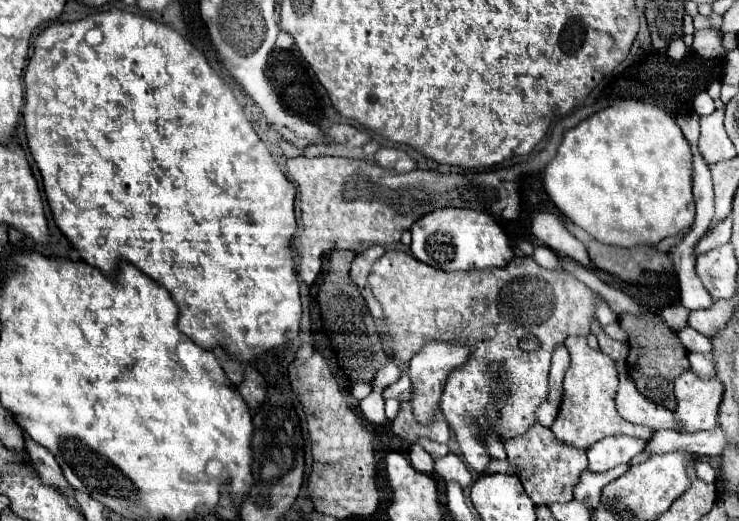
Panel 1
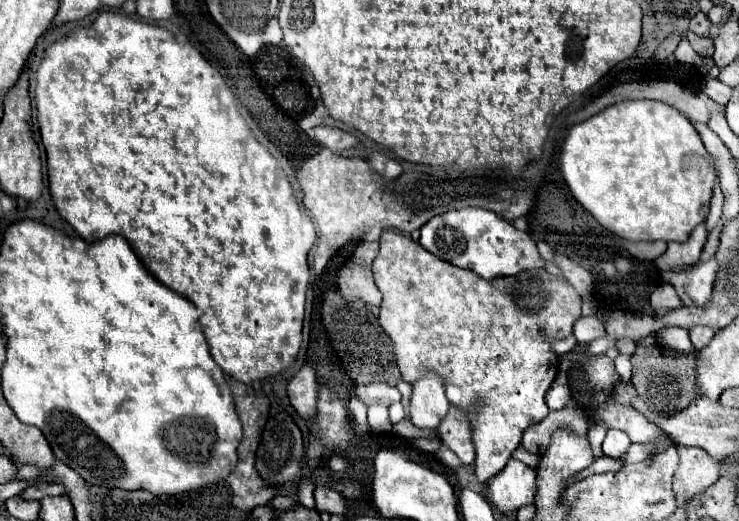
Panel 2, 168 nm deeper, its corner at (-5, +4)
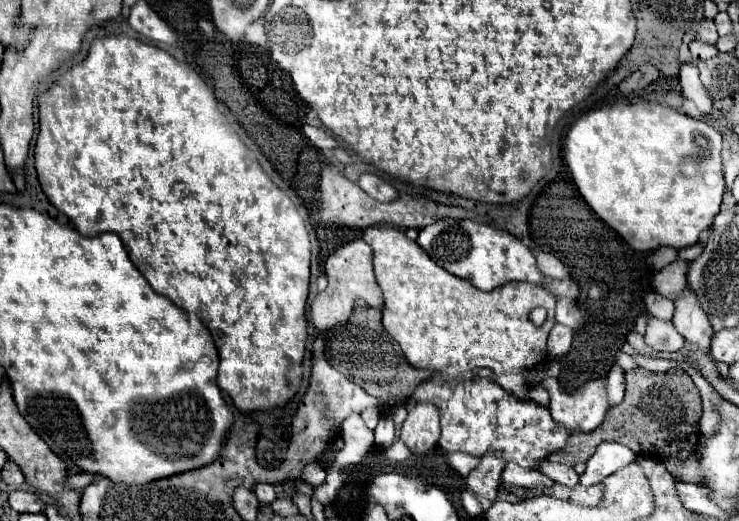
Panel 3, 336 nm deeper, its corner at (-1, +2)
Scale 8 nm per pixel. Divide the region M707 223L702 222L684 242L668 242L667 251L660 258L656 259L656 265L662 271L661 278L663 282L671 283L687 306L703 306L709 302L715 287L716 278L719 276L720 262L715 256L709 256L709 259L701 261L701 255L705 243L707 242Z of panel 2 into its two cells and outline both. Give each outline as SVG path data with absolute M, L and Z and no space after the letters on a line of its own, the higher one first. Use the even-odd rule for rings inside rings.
M702 222L684 242L668 242L667 251L656 259L660 271L685 269L701 261L701 255L707 242L707 223Z
M709 256L709 259L696 262L694 265L689 266L689 268L662 271L661 278L663 278L663 282L671 283L674 289L676 289L679 299L682 299L685 305L698 307L709 302L715 287L716 278L719 276L720 268L719 259L715 256Z

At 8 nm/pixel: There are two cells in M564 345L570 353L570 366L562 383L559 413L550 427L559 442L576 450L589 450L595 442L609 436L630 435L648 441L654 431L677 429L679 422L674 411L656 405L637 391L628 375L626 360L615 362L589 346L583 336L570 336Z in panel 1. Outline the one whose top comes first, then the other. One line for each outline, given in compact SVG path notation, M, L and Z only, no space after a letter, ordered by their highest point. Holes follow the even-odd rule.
M570 336L564 345L570 353L570 366L562 383L559 413L550 427L557 440L576 450L589 450L595 442L609 436L630 435L648 441L654 433L651 428L626 421L617 412L618 371L614 359L589 346L583 336Z
M618 360L616 368L618 371L618 391L616 391L615 404L621 417L636 425L649 427L653 432L676 430L679 422L675 412L663 407L663 405L656 405L637 391L633 378L628 375L626 360Z

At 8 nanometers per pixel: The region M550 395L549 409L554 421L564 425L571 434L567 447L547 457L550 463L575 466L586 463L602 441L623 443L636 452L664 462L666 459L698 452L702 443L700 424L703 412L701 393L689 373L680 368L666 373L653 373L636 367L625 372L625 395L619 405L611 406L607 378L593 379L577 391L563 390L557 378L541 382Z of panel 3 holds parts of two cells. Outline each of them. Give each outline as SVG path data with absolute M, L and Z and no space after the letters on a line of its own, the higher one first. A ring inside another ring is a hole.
M636 367L625 372L625 395L619 405L611 406L602 424L592 432L571 434L567 447L547 457L550 463L575 466L586 463L602 441L623 443L636 452L664 462L666 459L698 452L702 443L700 424L703 412L701 393L689 373L680 368L653 373Z
M557 378L544 379L541 382L550 395L549 409L554 421L564 425L569 434L592 432L602 424L606 416L606 412L610 410L607 393L607 378L593 379L580 386L577 391L567 392L563 390Z

